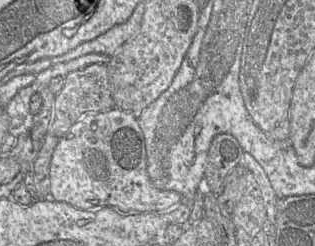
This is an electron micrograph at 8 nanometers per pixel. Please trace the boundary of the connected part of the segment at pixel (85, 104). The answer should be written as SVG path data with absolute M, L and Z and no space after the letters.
M95 63L73 71L64 77L64 86L55 95L53 118L44 136L41 149L34 160L31 171L36 178L39 198L50 198L50 164L53 152L71 126L80 118L90 113L99 113L115 107L112 98L109 74L105 63Z

